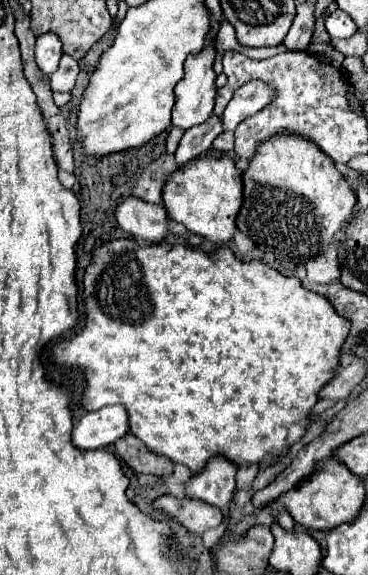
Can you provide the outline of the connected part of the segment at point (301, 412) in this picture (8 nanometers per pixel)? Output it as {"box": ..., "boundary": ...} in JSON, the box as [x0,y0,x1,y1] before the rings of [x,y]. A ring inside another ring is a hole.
{"box":[53,239,351,475],"boundary":[[[133,239],[109,241],[93,251],[93,263],[87,267],[83,287],[85,287],[83,301],[85,301],[85,313],[87,313],[85,327],[76,330],[71,337],[61,338],[57,342],[57,345],[53,347],[55,361],[59,365],[85,369],[87,387],[83,395],[83,405],[87,411],[97,411],[101,407],[115,405],[115,403],[125,405],[129,413],[131,433],[137,439],[141,439],[151,453],[163,455],[171,459],[173,463],[187,465],[193,475],[201,473],[205,463],[217,455],[227,457],[237,467],[241,465],[265,467],[265,465],[279,463],[289,453],[289,447],[305,435],[311,423],[311,415],[313,415],[311,411],[315,403],[319,401],[319,391],[335,377],[335,371],[339,369],[341,347],[351,327],[351,323],[345,317],[341,317],[323,295],[305,289],[297,277],[285,277],[261,261],[243,263],[235,259],[233,251],[227,247],[221,247],[209,255],[185,245],[169,245],[169,243],[139,245]]]}

